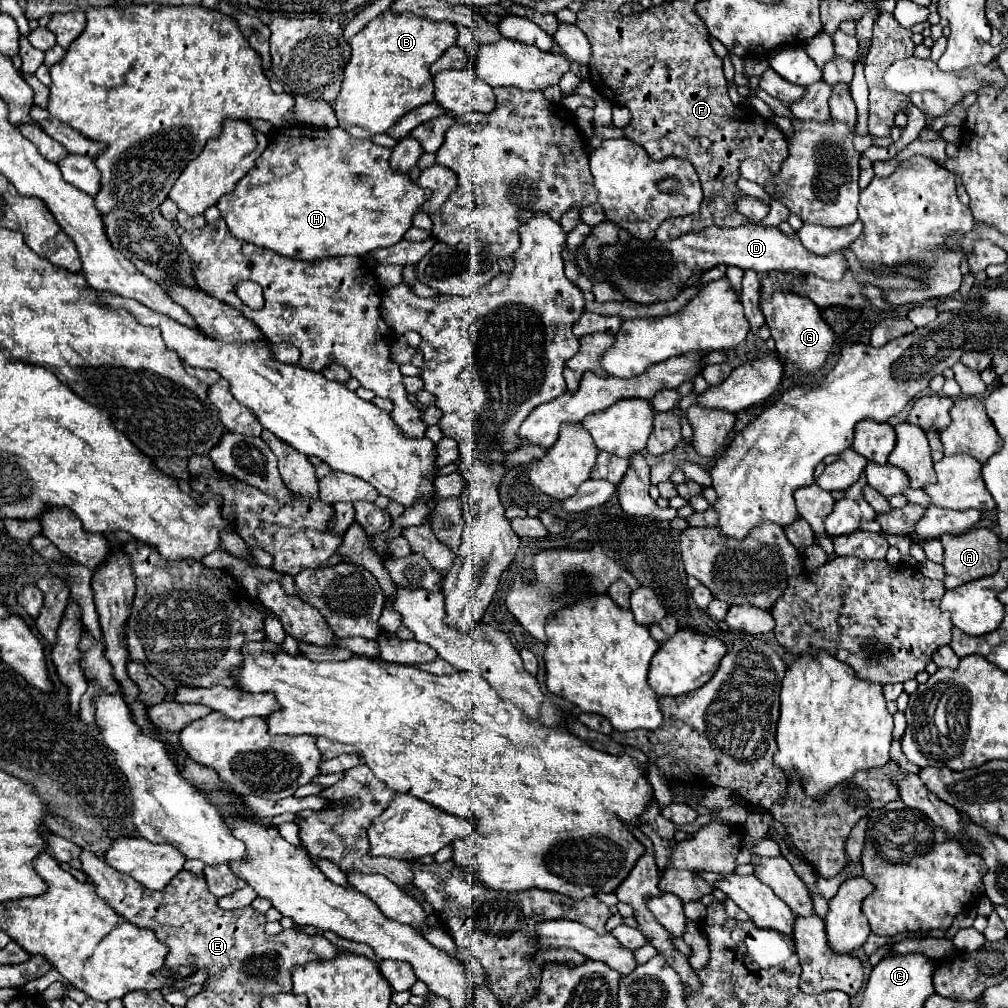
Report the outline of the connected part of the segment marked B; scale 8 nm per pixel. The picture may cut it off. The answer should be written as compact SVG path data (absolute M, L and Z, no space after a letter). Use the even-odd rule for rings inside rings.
M387 9L351 37L349 45L351 61L345 67L345 79L333 109L341 129L357 139L371 139L377 133L385 133L407 111L433 101L429 67L449 47L457 45L457 25Z

